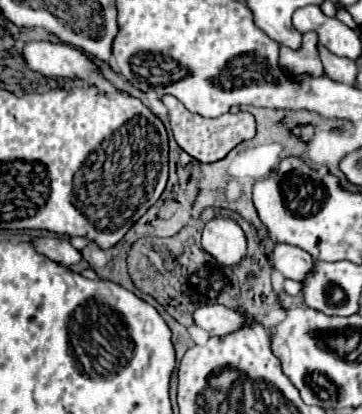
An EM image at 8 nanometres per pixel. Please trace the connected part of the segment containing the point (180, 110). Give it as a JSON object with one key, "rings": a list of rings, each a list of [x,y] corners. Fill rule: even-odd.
{"rings":[[[163,96],[163,104],[169,110],[169,120],[171,120],[171,130],[175,136],[175,142],[195,160],[203,164],[213,164],[217,160],[223,160],[237,144],[251,140],[257,134],[257,124],[251,112],[227,112],[219,118],[203,118],[199,114],[189,112],[177,98],[173,96]]]}

